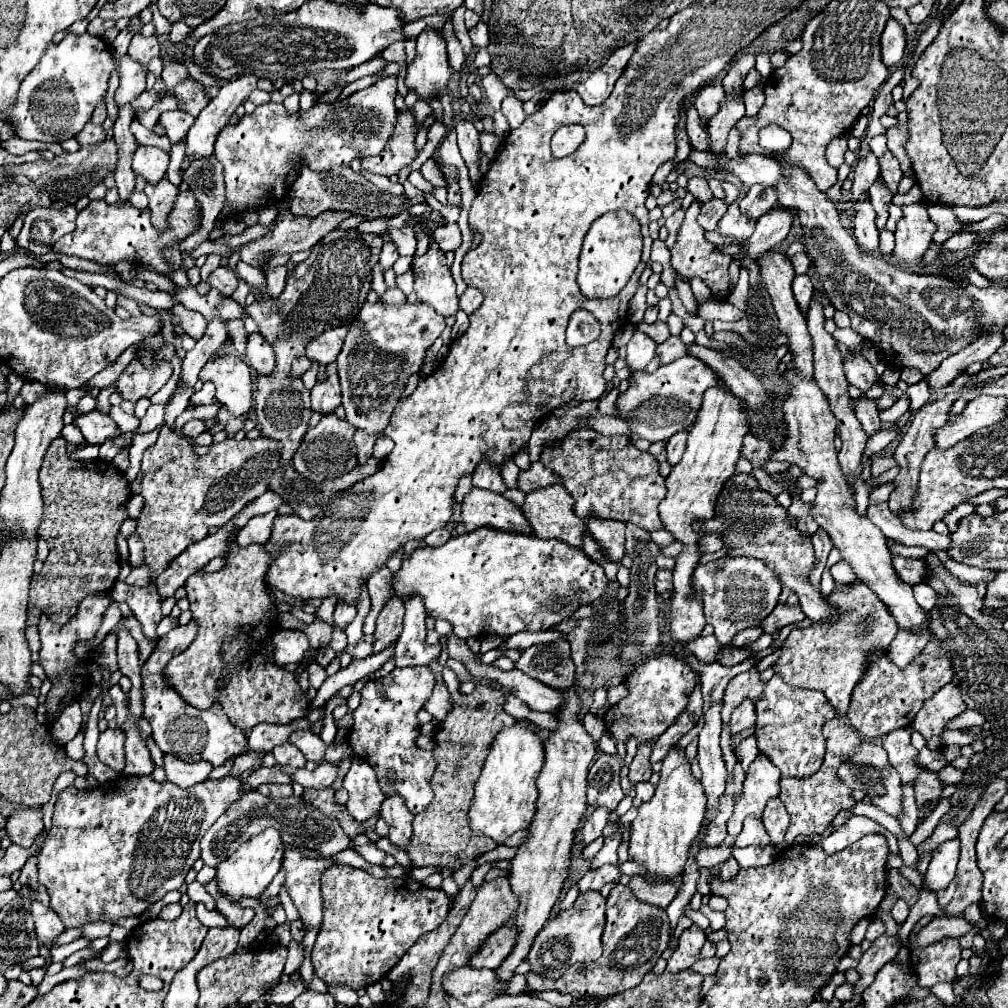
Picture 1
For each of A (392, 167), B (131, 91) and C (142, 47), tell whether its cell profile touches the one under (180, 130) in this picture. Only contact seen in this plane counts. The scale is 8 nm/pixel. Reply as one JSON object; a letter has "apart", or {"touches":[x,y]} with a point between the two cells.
{"A":"apart","B":"apart","C":"apart"}

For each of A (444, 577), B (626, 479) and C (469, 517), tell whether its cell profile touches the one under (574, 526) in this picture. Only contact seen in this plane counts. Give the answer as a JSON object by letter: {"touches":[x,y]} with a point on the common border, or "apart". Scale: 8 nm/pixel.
{"A":{"touches":[558,540]},"B":{"touches":[573,502]},"C":{"touches":[528,521]}}

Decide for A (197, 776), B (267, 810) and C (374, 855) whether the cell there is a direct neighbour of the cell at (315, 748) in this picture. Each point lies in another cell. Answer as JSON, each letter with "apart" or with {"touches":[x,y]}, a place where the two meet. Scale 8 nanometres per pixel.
{"A":"apart","B":"apart","C":"apart"}

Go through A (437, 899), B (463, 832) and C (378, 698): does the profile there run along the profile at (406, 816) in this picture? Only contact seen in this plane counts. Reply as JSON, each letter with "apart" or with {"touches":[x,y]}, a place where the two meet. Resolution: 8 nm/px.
{"A":"apart","B":{"touches":[411,832]},"C":{"touches":[403,801]}}

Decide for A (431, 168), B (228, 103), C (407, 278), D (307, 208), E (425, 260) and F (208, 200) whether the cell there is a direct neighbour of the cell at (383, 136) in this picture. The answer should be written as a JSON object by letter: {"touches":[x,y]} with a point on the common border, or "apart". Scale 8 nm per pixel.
{"A":"apart","B":{"touches":[216,140]},"C":"apart","D":{"touches":[322,171]},"E":"apart","F":{"touches":[223,178]}}

